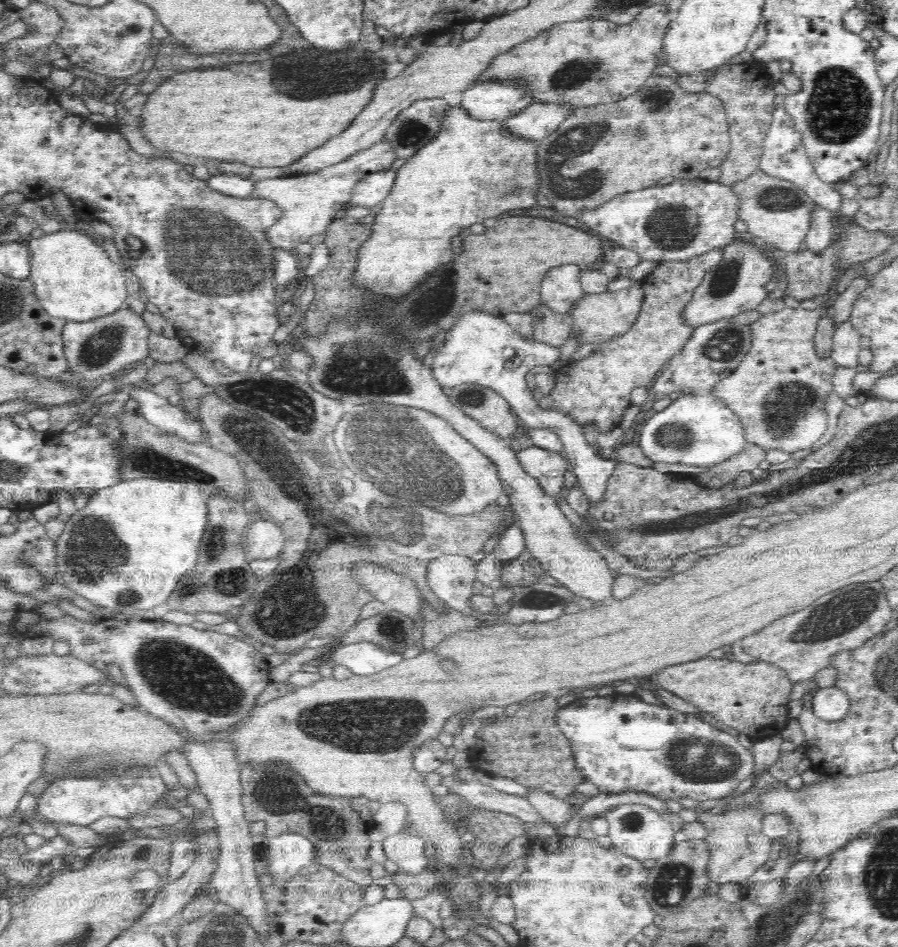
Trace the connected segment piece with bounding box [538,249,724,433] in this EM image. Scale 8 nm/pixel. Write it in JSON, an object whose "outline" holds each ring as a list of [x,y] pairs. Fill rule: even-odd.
{"outline":[[[714,249],[685,261],[659,262],[649,275],[640,280],[643,290],[641,311],[638,318],[632,323],[630,330],[602,342],[590,356],[560,367],[556,371],[555,385],[551,394],[547,394],[538,401],[539,407],[544,410],[550,410],[550,408],[561,410],[570,416],[570,419],[574,419],[582,429],[596,427],[600,433],[604,433],[619,427],[624,418],[624,412],[632,406],[632,402],[629,400],[630,392],[638,386],[652,385],[654,376],[663,370],[674,354],[684,348],[686,341],[691,337],[695,327],[686,324],[682,318],[682,311],[692,298],[694,290],[700,286],[707,270],[718,266],[718,262],[722,262],[722,256],[724,256],[722,252],[722,249]]]}

